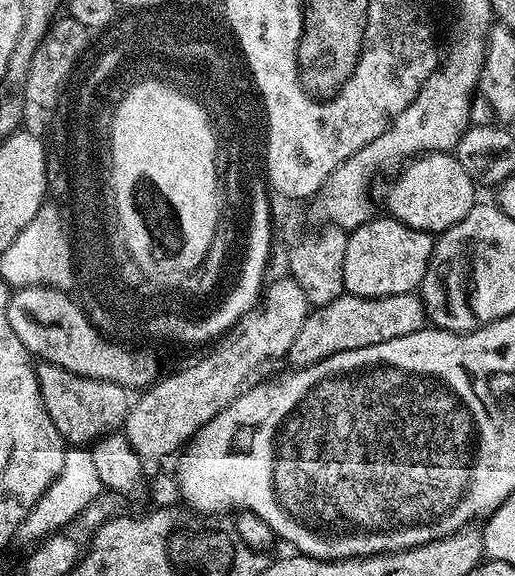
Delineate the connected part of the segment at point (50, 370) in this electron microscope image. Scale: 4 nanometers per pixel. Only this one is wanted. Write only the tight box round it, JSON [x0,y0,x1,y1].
[36,362,131,447]

